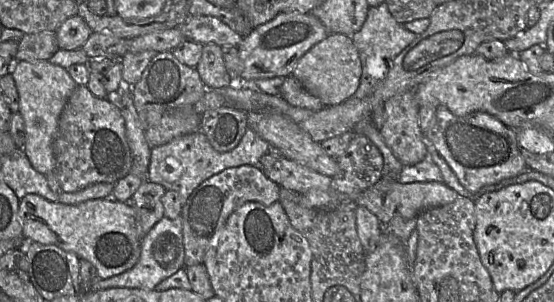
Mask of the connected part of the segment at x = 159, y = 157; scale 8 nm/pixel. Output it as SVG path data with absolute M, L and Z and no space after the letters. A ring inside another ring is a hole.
M249 127L239 144L228 152L216 151L211 146L206 135L200 130L152 148L147 174L148 180L162 185L166 191L177 191L183 206L194 189L211 176L225 169L242 165L260 167L261 157L268 152L270 152L270 144Z

